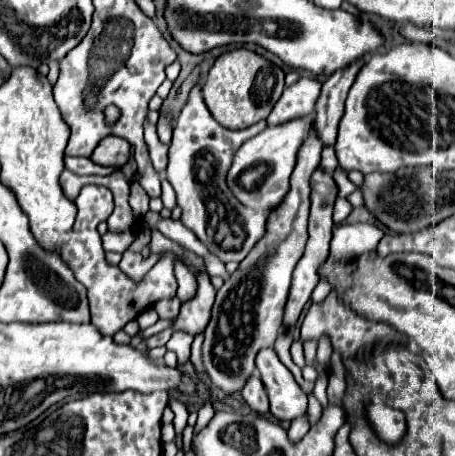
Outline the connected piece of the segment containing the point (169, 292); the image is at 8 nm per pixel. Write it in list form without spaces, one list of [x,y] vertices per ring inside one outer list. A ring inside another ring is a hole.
[[[85,186],[81,194],[75,200],[77,204],[77,220],[73,226],[73,232],[69,240],[61,246],[61,258],[67,262],[67,266],[73,270],[75,278],[87,288],[87,298],[91,306],[91,324],[103,334],[113,336],[119,332],[127,322],[135,320],[139,314],[149,310],[159,300],[169,300],[177,292],[177,280],[173,276],[173,260],[175,256],[169,254],[169,258],[159,260],[143,278],[141,282],[135,282],[125,272],[119,270],[119,266],[111,266],[105,260],[101,235],[97,230],[97,224],[107,220],[113,212],[113,196],[103,186]]]

